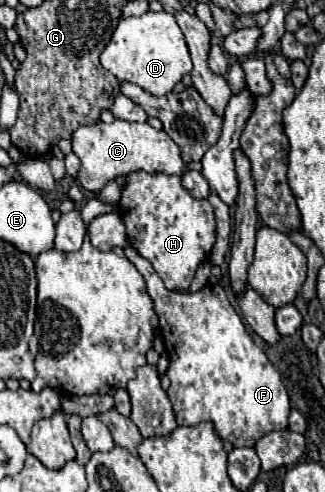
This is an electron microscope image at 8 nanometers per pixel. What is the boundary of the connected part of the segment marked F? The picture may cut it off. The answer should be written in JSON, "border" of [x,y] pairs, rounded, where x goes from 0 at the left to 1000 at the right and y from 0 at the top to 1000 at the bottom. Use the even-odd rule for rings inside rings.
{"border":[[[403,498],[385,502],[391,526],[428,547],[428,555],[452,571],[452,591],[477,616],[477,636],[489,640],[489,665],[508,713],[520,722],[520,754],[514,766],[526,770],[526,787],[514,791],[520,815],[532,823],[545,864],[594,868],[606,860],[655,860],[662,880],[705,896],[717,909],[766,909],[785,904],[791,892],[834,876],[858,876],[883,868],[883,848],[895,835],[883,787],[865,774],[858,754],[785,701],[778,685],[754,669],[742,644],[705,616],[680,579],[631,579],[625,587],[582,596],[582,591],[520,591],[508,587],[495,563],[477,555],[465,535],[440,526]]]}

